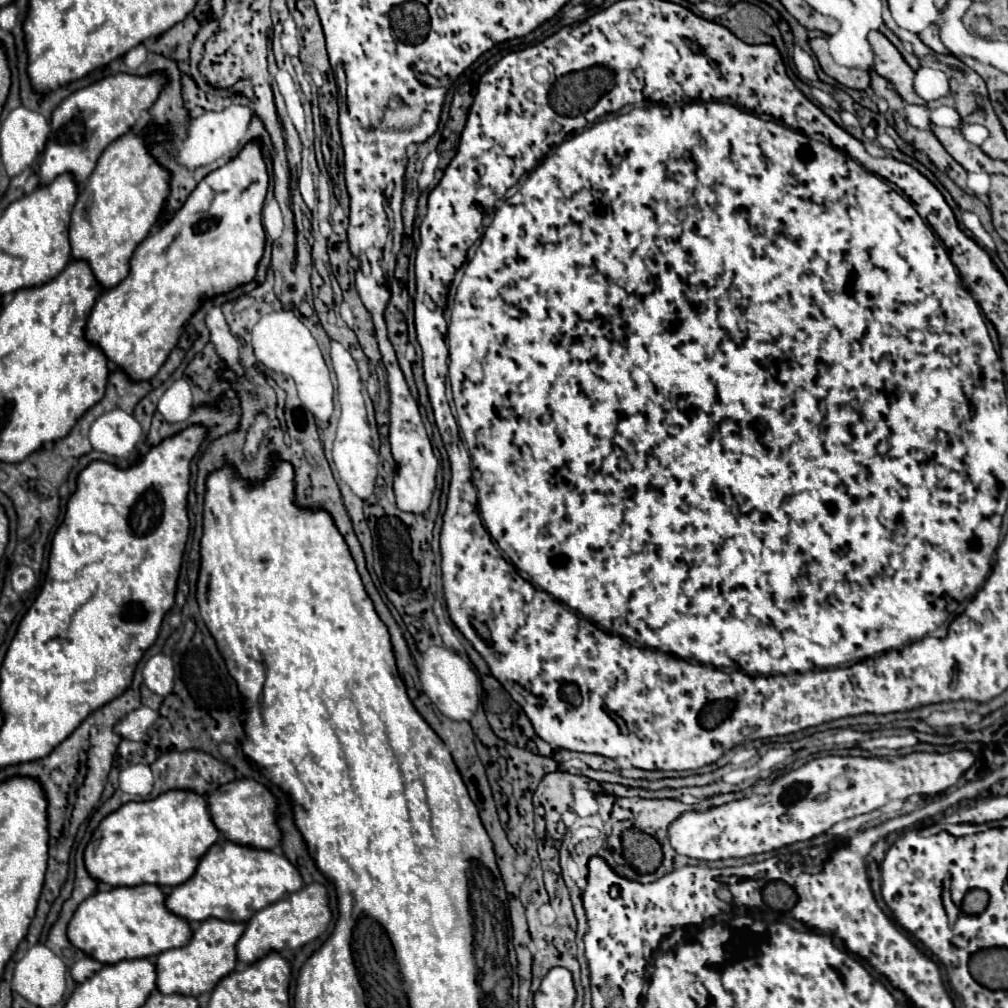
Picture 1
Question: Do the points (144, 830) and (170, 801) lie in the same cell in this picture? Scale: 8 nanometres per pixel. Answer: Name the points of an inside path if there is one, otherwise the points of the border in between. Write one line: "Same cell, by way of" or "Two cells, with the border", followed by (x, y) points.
Same cell, by way of (159, 820)

